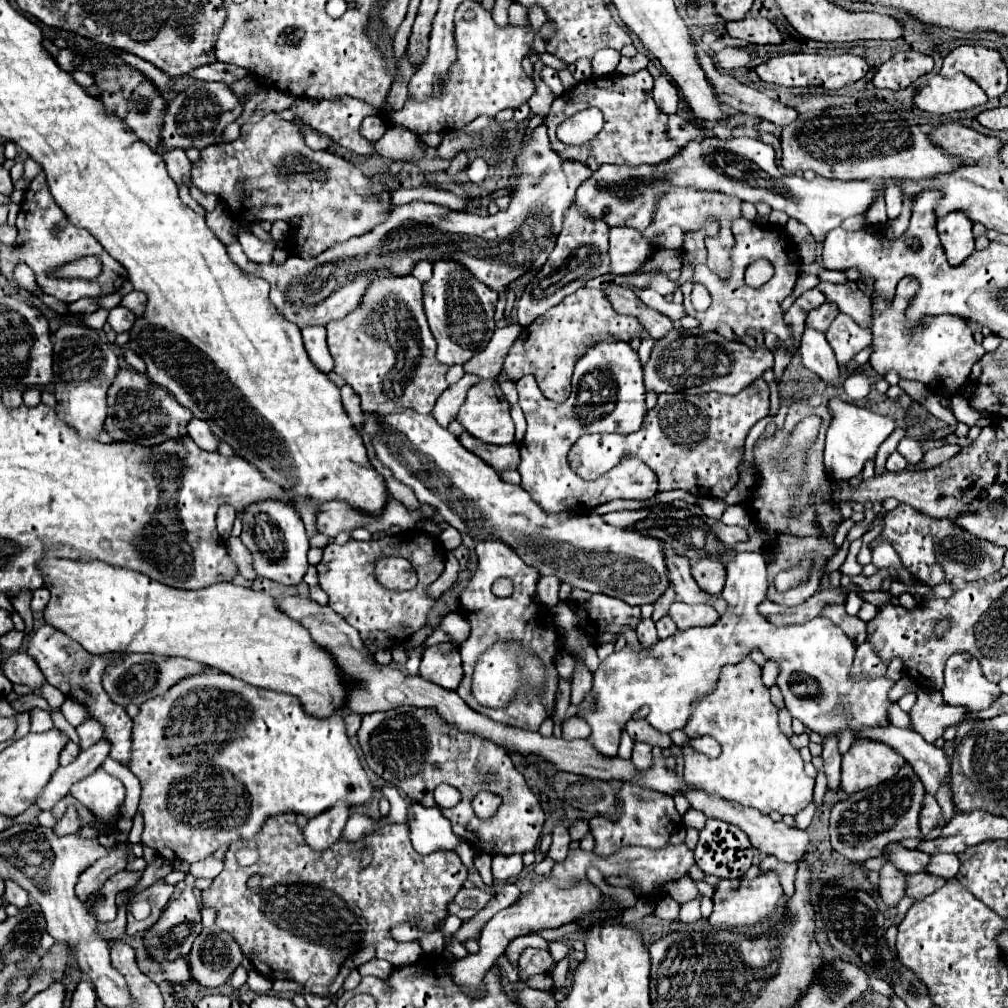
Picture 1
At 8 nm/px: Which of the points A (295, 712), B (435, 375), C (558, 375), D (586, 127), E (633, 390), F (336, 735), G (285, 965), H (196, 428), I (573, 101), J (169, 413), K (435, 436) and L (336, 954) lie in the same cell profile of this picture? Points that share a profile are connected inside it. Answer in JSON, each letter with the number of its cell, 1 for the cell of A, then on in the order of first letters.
{"A":1,"B":2,"C":3,"D":4,"E":5,"F":1,"G":6,"H":7,"I":8,"J":9,"K":10,"L":6}

